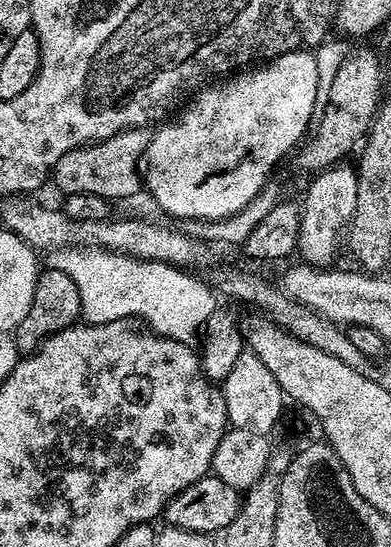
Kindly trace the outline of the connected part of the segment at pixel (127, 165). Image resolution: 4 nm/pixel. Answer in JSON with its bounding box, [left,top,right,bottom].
[50,127,150,203]

